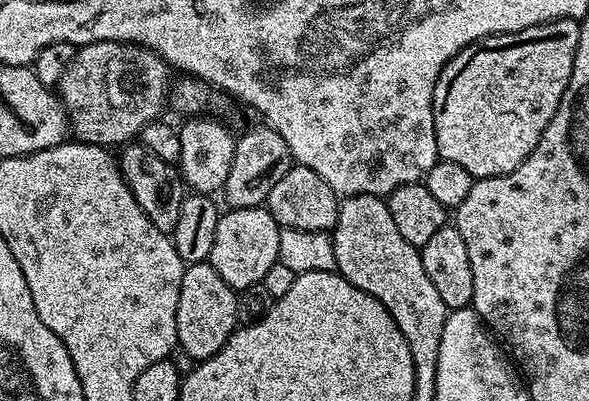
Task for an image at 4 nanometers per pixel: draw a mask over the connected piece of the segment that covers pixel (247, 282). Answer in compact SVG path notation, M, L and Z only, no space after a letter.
M265 207L257 209L228 208L220 216L217 231L213 235L213 251L209 264L236 291L256 288L269 272L269 267L279 259L280 225Z

